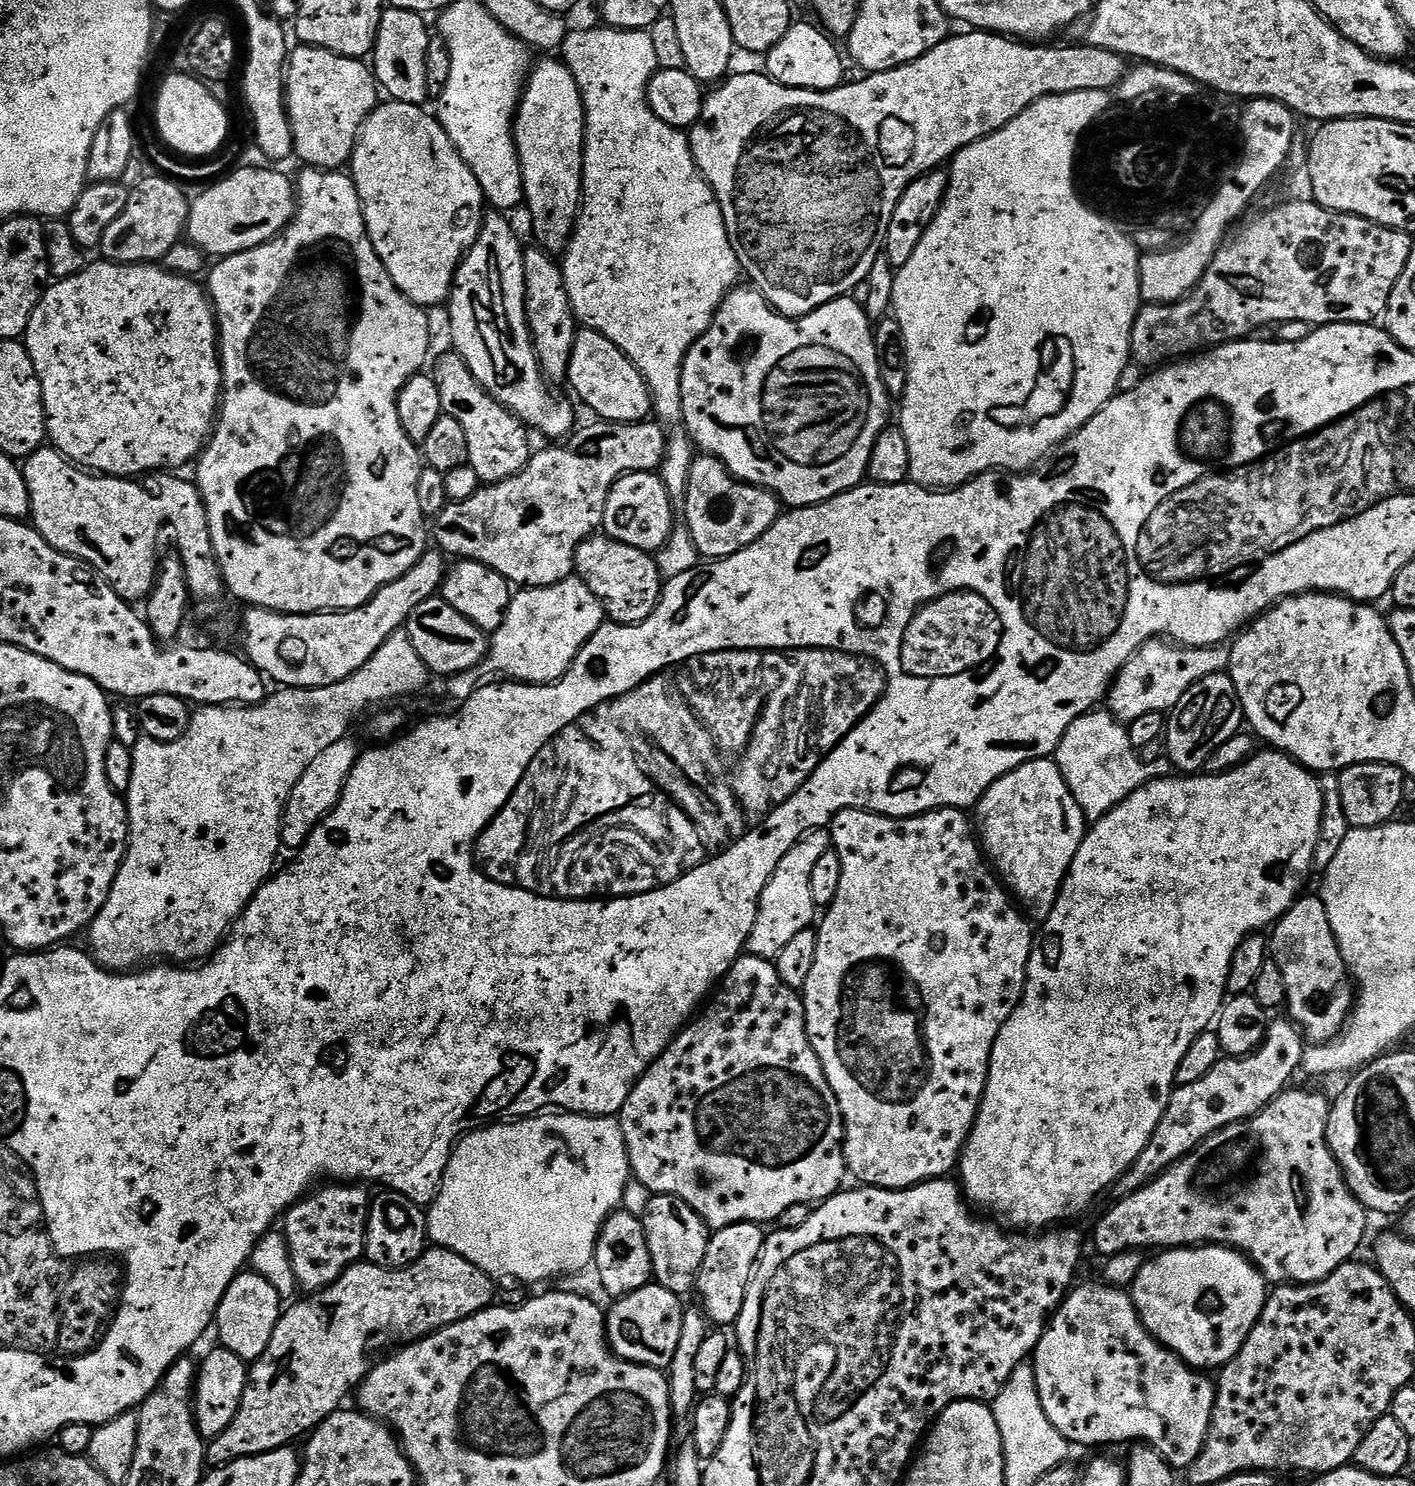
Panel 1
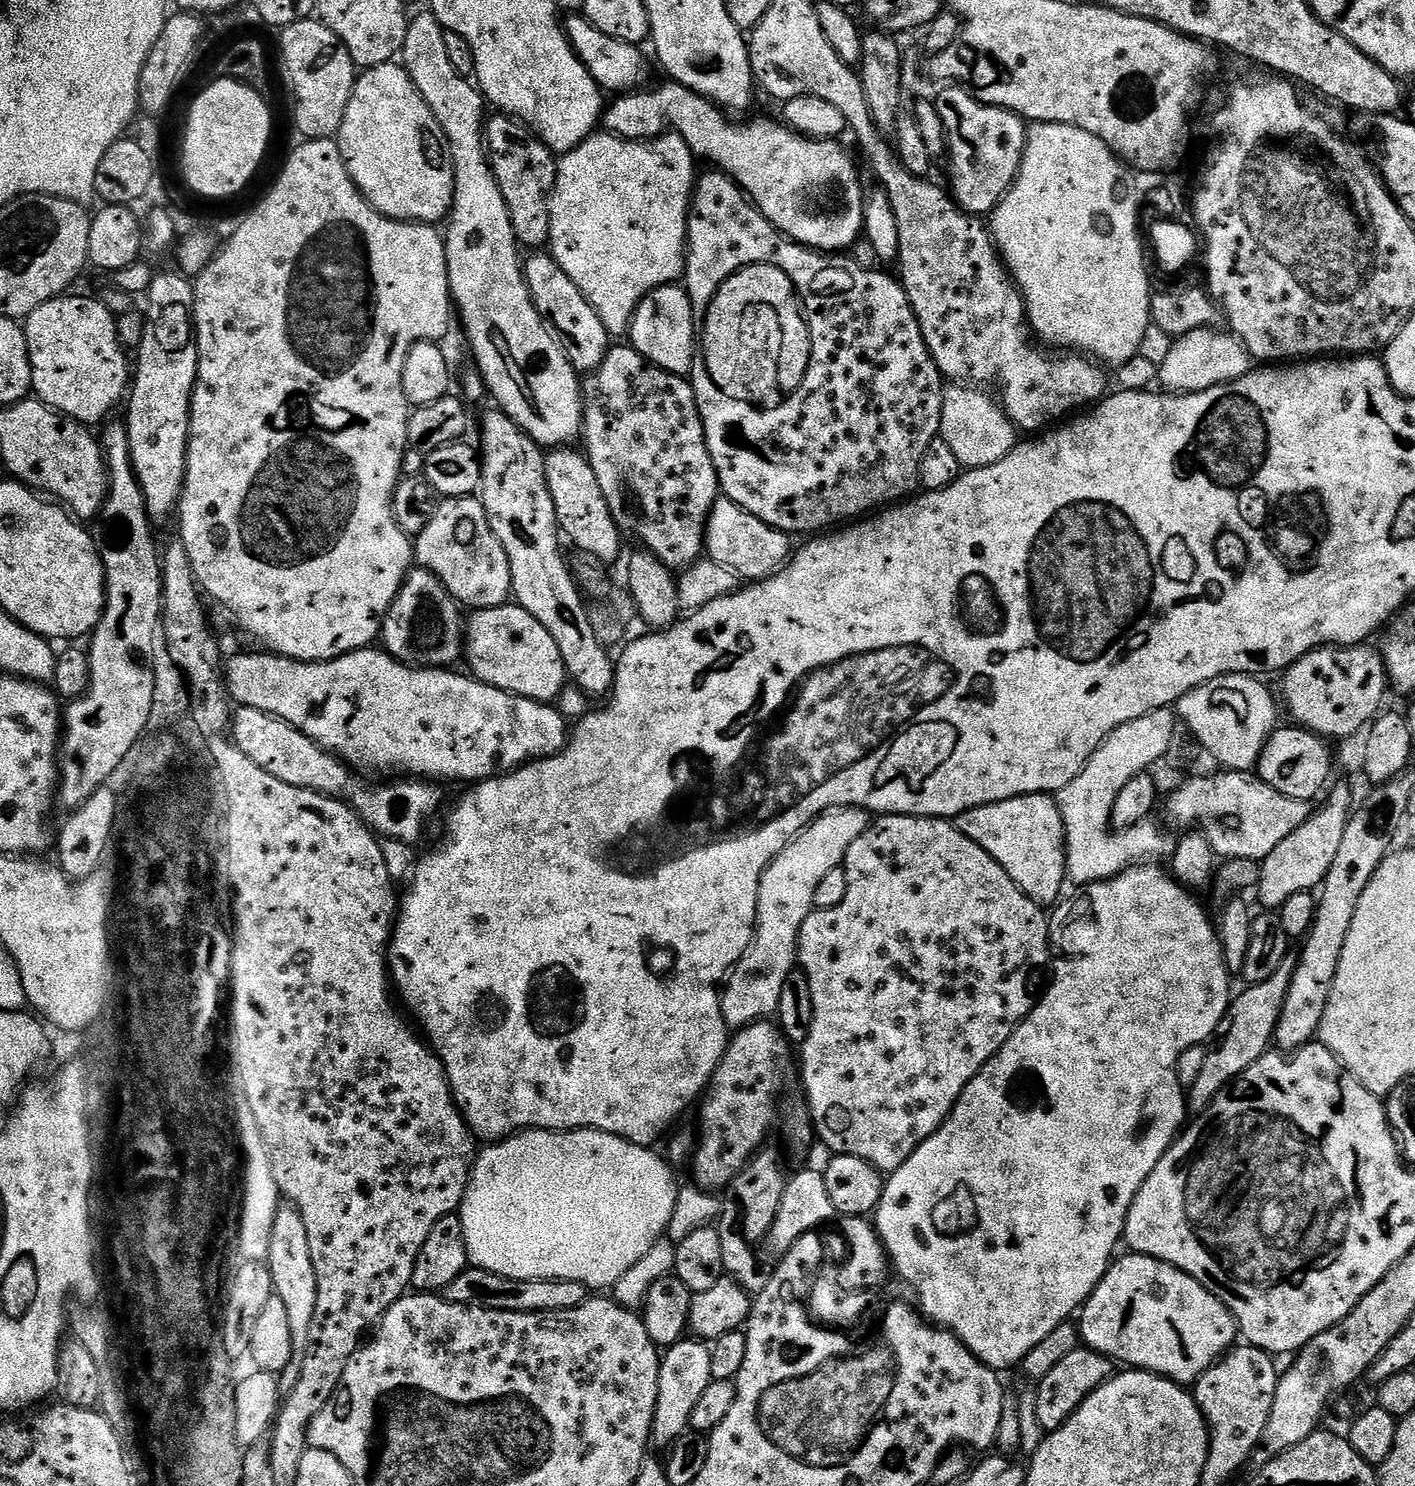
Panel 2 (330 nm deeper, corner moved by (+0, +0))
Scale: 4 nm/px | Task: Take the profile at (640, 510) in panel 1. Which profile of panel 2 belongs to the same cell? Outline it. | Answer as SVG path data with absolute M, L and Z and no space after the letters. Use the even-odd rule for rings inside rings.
M721 494L716 497L708 520L704 523L704 546L707 559L718 562L723 568L729 568L744 582L764 580L780 571L790 559L794 544L791 544L789 533L779 532L766 522L754 518L742 506Z

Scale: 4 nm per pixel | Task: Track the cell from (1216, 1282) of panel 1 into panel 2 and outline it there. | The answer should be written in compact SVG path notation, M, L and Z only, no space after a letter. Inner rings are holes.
M1127 1255L1113 1259L1108 1273L1080 1309L1081 1341L1117 1365L1154 1372L1176 1384L1195 1385L1196 1379L1237 1343L1236 1319L1190 1274L1158 1258Z

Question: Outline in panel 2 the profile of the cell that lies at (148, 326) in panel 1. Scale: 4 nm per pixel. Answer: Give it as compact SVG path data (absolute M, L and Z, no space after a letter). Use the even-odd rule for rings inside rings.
M72 295L58 296L38 306L23 325L32 367L32 392L35 399L79 424L99 425L111 417L108 415L116 403L121 403L129 391L130 356L118 338L116 317L103 302Z

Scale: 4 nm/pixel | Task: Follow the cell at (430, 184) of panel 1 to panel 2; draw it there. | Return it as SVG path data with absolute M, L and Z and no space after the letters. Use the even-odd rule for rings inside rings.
M403 63L374 66L357 75L338 143L350 178L382 215L436 226L451 213L452 157L430 106L418 94L418 86L414 86Z

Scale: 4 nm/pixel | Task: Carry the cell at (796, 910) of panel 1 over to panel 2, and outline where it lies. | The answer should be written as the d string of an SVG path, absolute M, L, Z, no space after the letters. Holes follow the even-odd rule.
M831 808L830 811L824 812L818 818L814 818L814 822L810 822L805 828L796 835L791 842L783 848L777 856L770 862L770 866L766 866L766 870L762 874L760 879L760 885L758 886L758 910L756 911L756 939L752 941L752 944L746 950L746 954L736 964L736 967L732 969L730 975L727 977L726 983L723 985L720 993L720 1009L722 1010L722 1018L728 1023L729 1029L739 1030L745 1028L747 1024L755 1024L757 1020L763 1020L765 1018L772 1018L777 1015L779 1010L779 1003L781 1001L782 986L785 985L786 980L790 978L792 972L798 964L798 945L800 942L800 931L802 926L806 922L806 918L816 908L814 902L814 893L818 890L819 883L822 882L822 878L826 878L826 874L830 874L830 870L841 867L844 859L846 858L846 850L850 850L850 846L854 843L854 838L862 838L862 834L868 828L870 823L869 813L865 812L863 808Z

